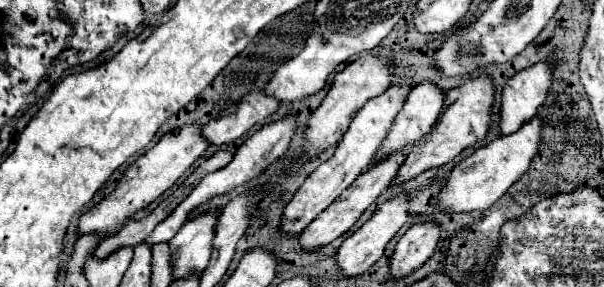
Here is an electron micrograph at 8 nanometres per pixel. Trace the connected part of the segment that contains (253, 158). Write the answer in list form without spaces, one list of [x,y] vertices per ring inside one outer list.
[[[287,116],[287,118],[283,118],[283,120],[277,120],[277,122],[273,122],[273,124],[267,124],[267,126],[259,128],[251,138],[247,138],[247,140],[237,148],[233,160],[231,160],[223,170],[207,174],[207,176],[197,184],[197,188],[195,188],[161,224],[157,224],[157,228],[151,232],[151,236],[145,238],[145,244],[147,244],[147,246],[155,246],[155,244],[161,244],[161,242],[169,242],[169,240],[175,236],[175,232],[179,232],[179,228],[189,220],[189,214],[191,214],[195,208],[199,208],[201,204],[209,202],[209,200],[215,198],[215,196],[221,196],[221,194],[227,194],[227,192],[235,190],[235,188],[247,184],[249,180],[257,178],[259,174],[263,174],[275,160],[279,160],[279,158],[287,152],[289,142],[291,142],[291,136],[295,134],[295,130],[297,130],[297,122],[295,122],[293,116]]]

